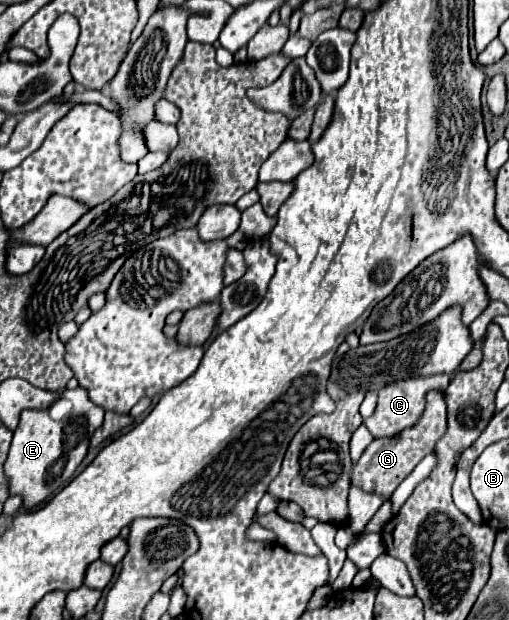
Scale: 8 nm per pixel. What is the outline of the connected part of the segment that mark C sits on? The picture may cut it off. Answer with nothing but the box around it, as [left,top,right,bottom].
[364,373,450,437]

